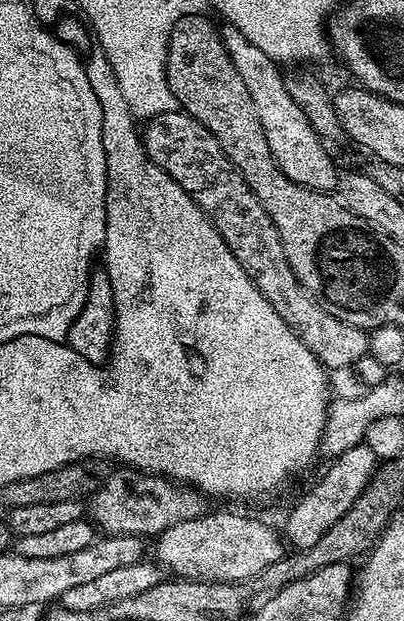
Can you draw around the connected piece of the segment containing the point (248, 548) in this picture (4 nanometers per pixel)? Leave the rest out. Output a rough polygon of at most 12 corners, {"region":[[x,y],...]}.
{"region":[[207,511],[158,534],[168,574],[251,583],[281,537],[255,517]]}

